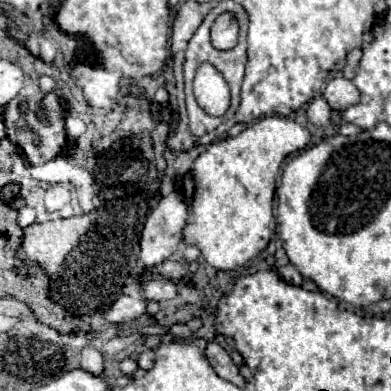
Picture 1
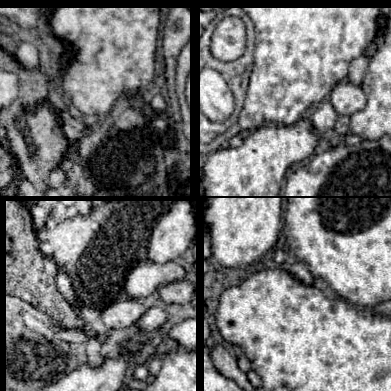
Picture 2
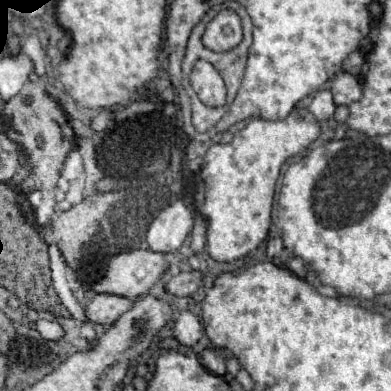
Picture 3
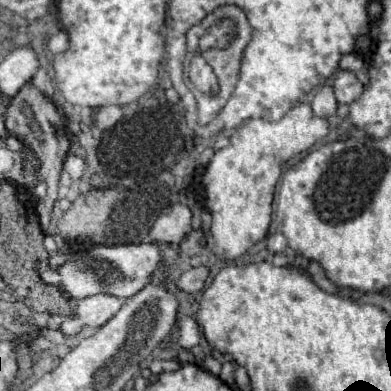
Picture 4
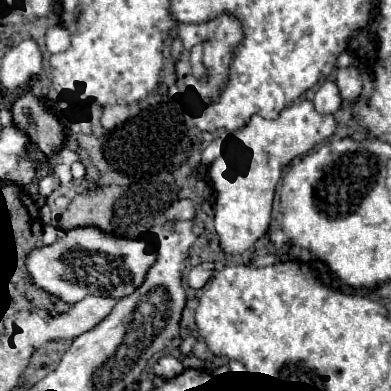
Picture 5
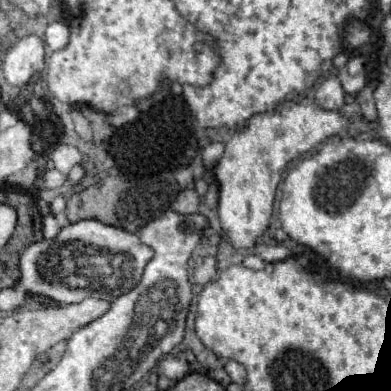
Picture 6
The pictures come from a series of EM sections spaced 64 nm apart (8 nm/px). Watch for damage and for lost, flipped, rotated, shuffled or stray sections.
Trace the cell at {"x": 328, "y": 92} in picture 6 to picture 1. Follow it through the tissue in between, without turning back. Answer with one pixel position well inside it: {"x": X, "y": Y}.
{"x": 319, "y": 114}

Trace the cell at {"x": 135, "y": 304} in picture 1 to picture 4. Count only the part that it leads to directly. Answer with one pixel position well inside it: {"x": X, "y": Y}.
{"x": 97, "y": 310}

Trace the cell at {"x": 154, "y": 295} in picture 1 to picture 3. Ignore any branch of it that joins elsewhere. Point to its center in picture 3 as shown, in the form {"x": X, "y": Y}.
{"x": 185, "y": 285}

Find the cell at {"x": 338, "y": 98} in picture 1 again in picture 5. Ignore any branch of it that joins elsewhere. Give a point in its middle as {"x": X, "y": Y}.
{"x": 349, "y": 82}

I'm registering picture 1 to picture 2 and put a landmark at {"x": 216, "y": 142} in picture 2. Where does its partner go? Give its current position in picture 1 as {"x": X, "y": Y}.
{"x": 212, "y": 134}

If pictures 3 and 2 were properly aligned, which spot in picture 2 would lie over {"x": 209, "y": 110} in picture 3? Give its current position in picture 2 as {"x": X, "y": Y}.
{"x": 213, "y": 118}

